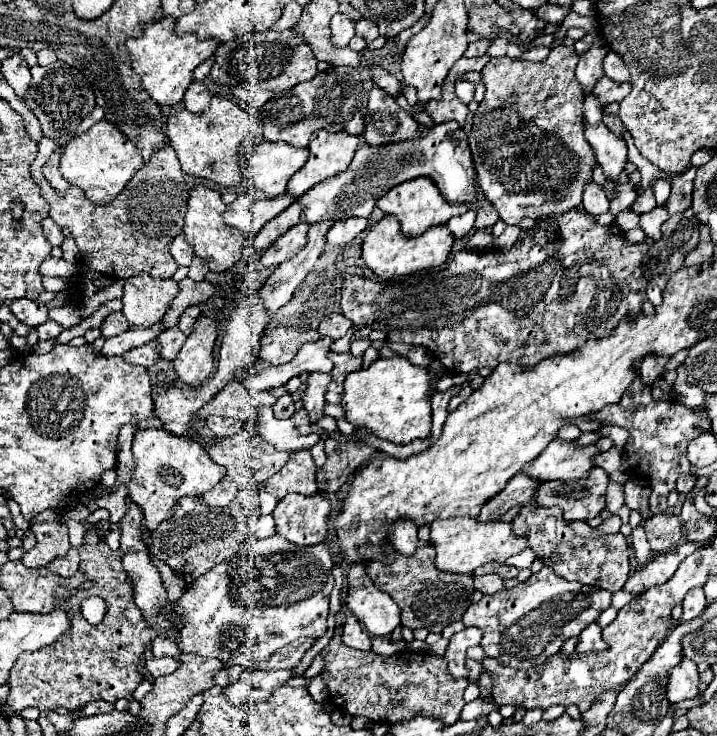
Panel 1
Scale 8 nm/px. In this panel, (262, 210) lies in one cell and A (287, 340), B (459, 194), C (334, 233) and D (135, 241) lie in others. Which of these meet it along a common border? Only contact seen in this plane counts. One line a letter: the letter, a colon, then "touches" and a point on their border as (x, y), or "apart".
A: apart
B: touches (270, 220)
C: apart
D: apart

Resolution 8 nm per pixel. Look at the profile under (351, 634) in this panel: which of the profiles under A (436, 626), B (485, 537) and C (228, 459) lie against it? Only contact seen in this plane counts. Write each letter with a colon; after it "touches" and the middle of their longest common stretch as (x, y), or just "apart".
A: apart
B: apart
C: apart

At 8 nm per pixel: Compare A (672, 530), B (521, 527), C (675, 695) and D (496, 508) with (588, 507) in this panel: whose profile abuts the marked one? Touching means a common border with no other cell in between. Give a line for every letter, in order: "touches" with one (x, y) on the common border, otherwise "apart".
A: apart
B: touches (561, 513)
C: apart
D: touches (535, 490)

